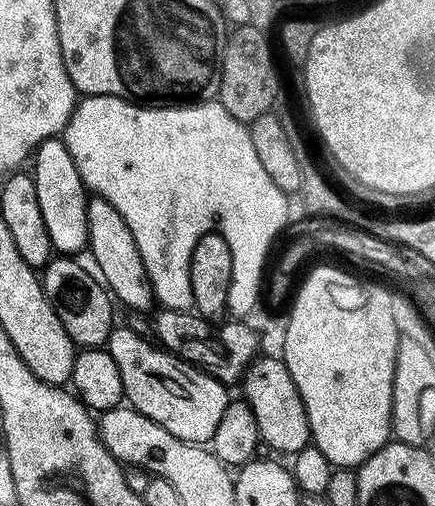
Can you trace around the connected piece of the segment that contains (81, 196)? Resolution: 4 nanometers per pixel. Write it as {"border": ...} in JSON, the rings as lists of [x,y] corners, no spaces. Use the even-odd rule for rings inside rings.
{"border":[[[57,136],[45,138],[34,151],[34,161],[36,163],[30,167],[30,173],[34,184],[38,188],[38,208],[42,208],[42,220],[46,220],[46,232],[50,232],[53,251],[64,256],[79,255],[79,250],[83,251],[88,244],[88,221],[86,212],[88,211],[89,195],[86,187],[70,152],[66,148],[63,137]]]}

